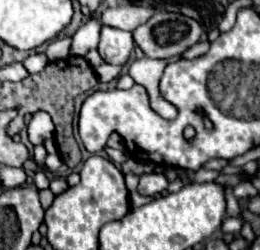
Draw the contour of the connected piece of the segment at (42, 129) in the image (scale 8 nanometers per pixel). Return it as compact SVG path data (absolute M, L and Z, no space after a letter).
M36 114L34 120L28 122L28 138L30 138L30 142L32 142L32 134L34 134L34 142L44 142L46 138L52 138L54 124L52 124L48 114Z

